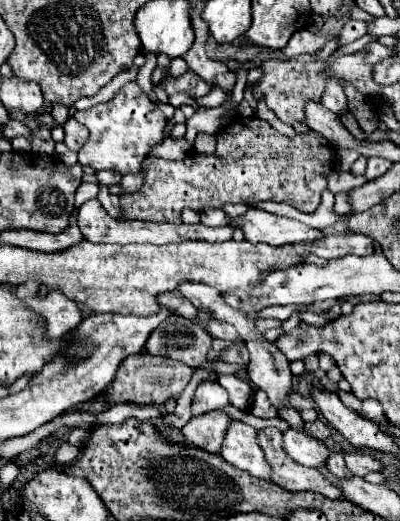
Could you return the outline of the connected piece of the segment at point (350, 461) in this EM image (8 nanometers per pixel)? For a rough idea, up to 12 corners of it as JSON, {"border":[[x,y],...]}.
{"border":[[347,453],[347,469],[365,477],[381,471],[373,455]]}

